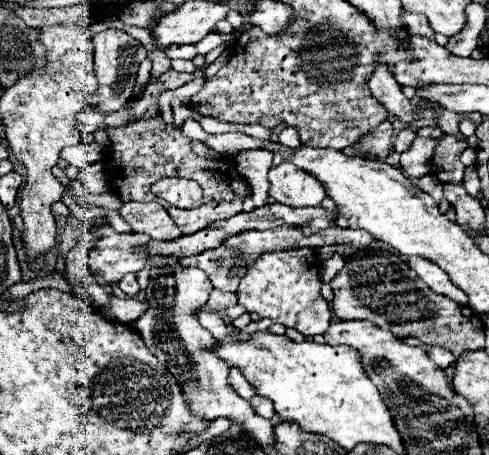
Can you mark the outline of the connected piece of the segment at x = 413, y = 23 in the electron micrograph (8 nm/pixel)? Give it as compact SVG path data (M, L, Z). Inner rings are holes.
M405 12L405 16L403 16L403 26L405 26L409 32L417 34L417 36L429 36L431 40L435 38L433 28L429 26L429 22L427 22L427 18L425 18L423 14L411 14L411 12Z

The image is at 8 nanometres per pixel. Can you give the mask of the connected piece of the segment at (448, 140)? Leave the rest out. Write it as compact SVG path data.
M443 134L437 142L433 154L433 166L437 168L437 178L441 182L463 182L465 166L461 162L461 154L467 148L465 140Z

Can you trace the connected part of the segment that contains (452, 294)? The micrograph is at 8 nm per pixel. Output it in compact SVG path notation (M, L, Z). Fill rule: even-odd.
M409 256L407 264L409 264L409 268L413 268L417 272L417 276L429 288L433 288L433 292L441 292L441 294L449 296L451 300L455 300L455 302L459 302L463 306L467 304L465 294L459 288L455 288L453 282L449 282L449 278L445 276L445 272L441 272L441 268L437 264L433 264L433 262L429 262L429 260L421 258L421 256Z

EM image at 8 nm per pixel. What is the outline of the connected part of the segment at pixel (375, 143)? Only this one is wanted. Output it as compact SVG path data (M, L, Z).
M383 122L375 130L365 134L359 144L365 152L371 152L379 160L385 160L391 152L391 138L393 138L393 126L391 126L391 122Z

